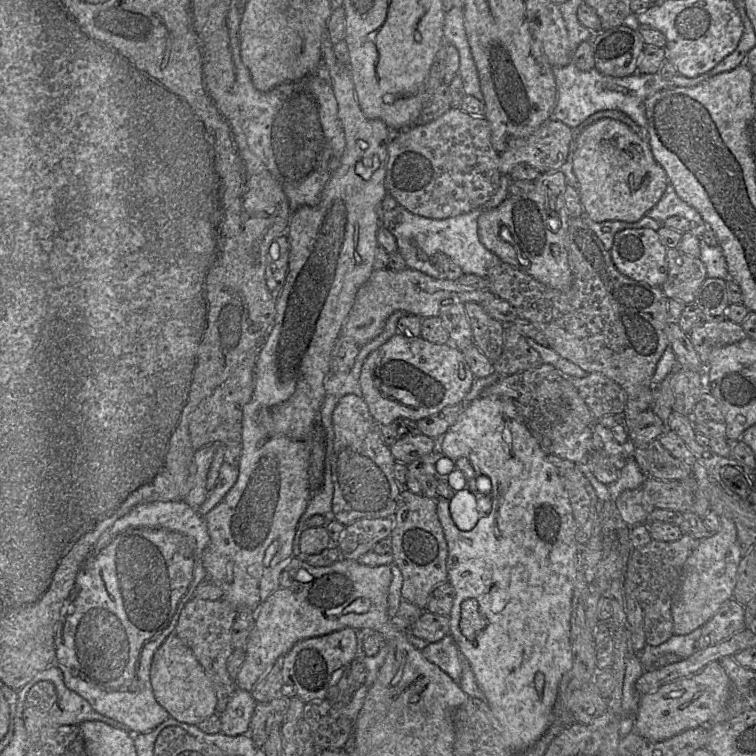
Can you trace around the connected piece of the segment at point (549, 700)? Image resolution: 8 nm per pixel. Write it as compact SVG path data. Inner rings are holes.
M480 396L474 399L443 435L441 453L453 462L460 457L467 458L477 477L487 476L491 480L492 490L489 495L486 495L490 496L492 500L491 512L486 517L481 517L474 528L469 531L461 531L453 523L449 511L449 498L439 496L437 499L437 516L447 544L447 581L455 591L451 611L448 615L449 633L453 637L466 662L470 665L491 714L500 727L500 732L506 746L512 753L522 752L539 740L549 728L553 718L553 707L559 693L560 682L564 674L573 665L570 642L572 598L576 579L576 560L578 558L579 548L583 546L579 546L576 540L576 522L567 491L562 483L562 478L557 473L555 467L548 462L548 453L542 448L539 440L529 429L526 419L517 411L515 405L509 399L489 398L487 396ZM469 598L477 600L480 612L488 621L486 628L477 636L475 642L469 641L460 630L461 605L463 601Z

